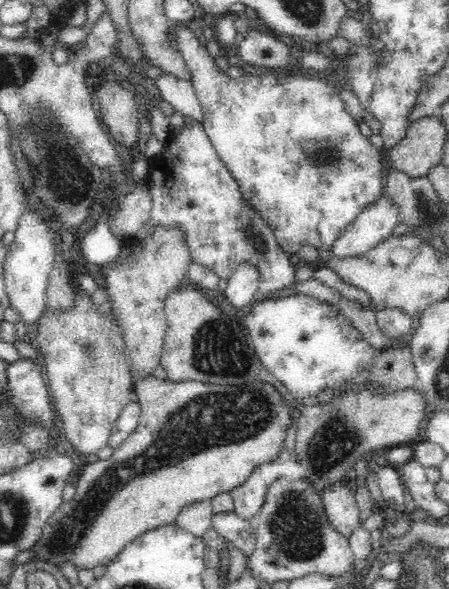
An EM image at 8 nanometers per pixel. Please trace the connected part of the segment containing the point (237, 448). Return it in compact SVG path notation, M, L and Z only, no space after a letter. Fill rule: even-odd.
M153 374L148 376L134 376L134 391L138 397L141 413L137 430L123 441L123 445L119 446L113 454L105 460L93 458L88 464L82 466L82 471L76 473L73 478L75 482L76 492L71 501L63 502L59 509L51 516L47 525L42 531L42 536L35 542L32 547L34 551L34 561L46 561L53 565L63 565L63 563L73 563L76 569L93 569L98 565L109 565L116 557L125 549L127 543L131 543L137 539L141 533L157 529L161 525L169 525L176 523L177 516L184 507L191 503L199 503L205 500L211 500L219 493L230 492L231 489L241 485L261 463L267 463L274 460L280 452L283 439L285 439L285 431L289 429L289 425L293 423L291 415L289 415L289 407L285 403L285 399L277 393L277 389L269 383L261 383L261 379L255 381L241 382L240 385L213 385L203 383L202 381L180 381L174 382L169 379L163 380L157 378Z

